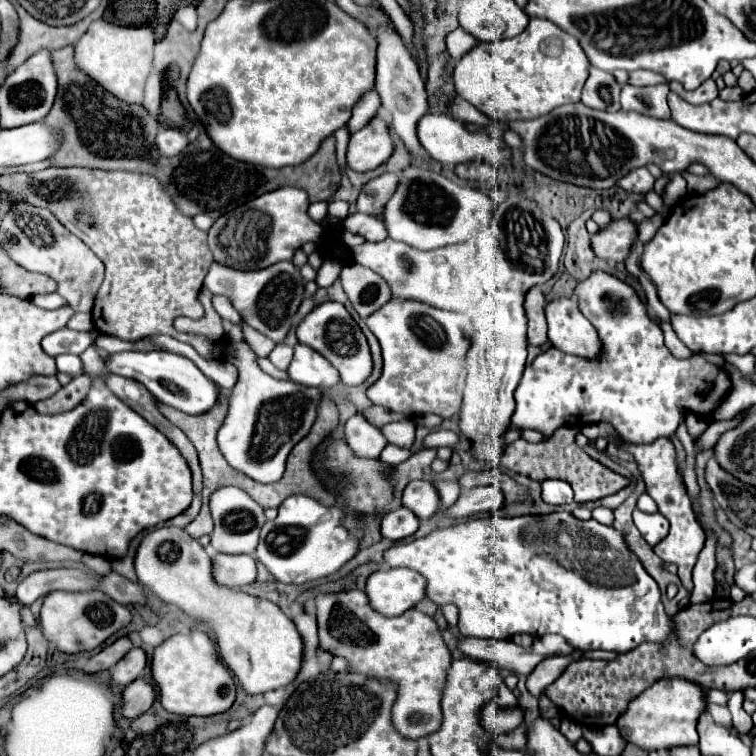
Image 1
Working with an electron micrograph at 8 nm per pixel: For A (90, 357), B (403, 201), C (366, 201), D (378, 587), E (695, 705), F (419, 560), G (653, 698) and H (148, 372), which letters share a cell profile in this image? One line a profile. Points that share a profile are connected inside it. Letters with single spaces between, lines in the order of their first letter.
A
B
C
D
E G
F
H

